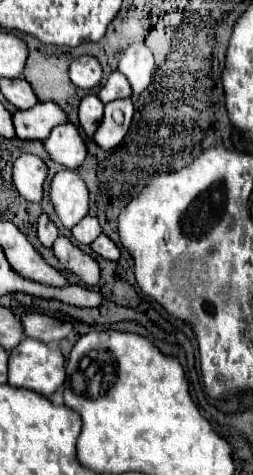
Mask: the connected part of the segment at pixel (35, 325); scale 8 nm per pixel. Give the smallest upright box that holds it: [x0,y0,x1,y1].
[19,313,71,343]

